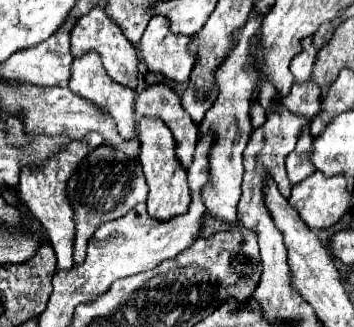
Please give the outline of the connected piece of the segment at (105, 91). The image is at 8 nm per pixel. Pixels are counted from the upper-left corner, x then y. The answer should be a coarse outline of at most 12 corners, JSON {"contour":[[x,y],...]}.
{"contour":[[95,50],[71,64],[69,88],[137,138],[135,92],[111,80]]}

